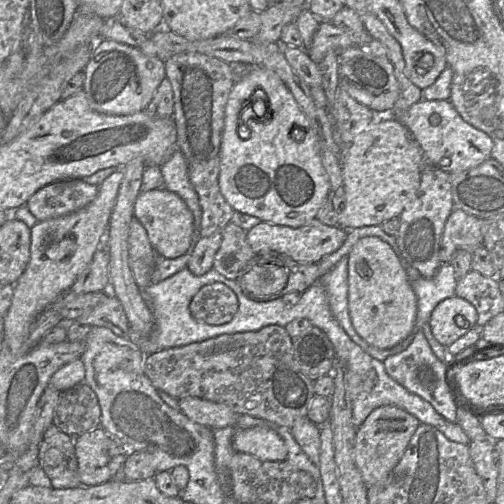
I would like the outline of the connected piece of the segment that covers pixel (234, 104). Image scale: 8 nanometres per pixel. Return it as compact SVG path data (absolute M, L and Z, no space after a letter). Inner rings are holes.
M250 67L234 83L225 107L219 156L219 189L233 210L255 216L262 222L289 227L304 226L316 219L326 199L329 180L322 165L315 130L291 91L274 71ZM239 124L248 129L247 139L239 136Z

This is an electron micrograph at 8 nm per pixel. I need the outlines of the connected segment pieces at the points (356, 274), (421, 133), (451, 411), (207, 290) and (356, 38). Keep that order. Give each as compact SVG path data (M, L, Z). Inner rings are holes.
M376 236L360 238L348 256L348 308L356 332L370 345L388 349L414 329L417 296L410 284L400 253Z
M426 100L413 104L399 119L422 149L426 162L447 173L474 168L491 158L492 138L465 122L449 100Z
M422 330L418 331L411 344L402 352L387 357L384 367L388 375L407 390L428 401L434 409L450 422L456 422L457 406L453 402L451 386L448 380L448 363L441 361L433 353Z
M219 282L203 286L189 304L192 317L209 325L230 322L237 310L237 295L227 285Z
M321 21L306 51L318 65L329 50L340 50L350 46L365 48L370 40L371 36L365 30L353 32L348 28L338 27L331 21Z

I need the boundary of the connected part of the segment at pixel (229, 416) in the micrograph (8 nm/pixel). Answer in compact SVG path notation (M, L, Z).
M191 396L179 400L179 409L191 421L212 430L235 426L238 416L225 404Z

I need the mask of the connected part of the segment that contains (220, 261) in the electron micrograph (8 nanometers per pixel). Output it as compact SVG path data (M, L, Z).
M229 222L222 230L222 241L213 268L229 280L238 280L249 261L256 256L250 247L247 231Z

